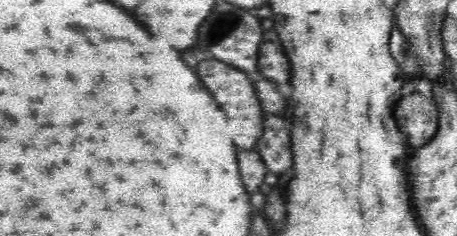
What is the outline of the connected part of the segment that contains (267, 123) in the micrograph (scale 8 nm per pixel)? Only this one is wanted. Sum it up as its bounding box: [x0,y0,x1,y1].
[255,113,292,174]

